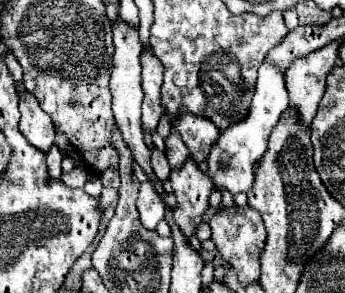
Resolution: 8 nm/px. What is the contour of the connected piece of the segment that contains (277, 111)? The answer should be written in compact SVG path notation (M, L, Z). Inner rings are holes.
M263 62L259 68L259 78L255 84L247 116L241 122L227 126L219 134L217 142L211 146L211 152L207 156L207 166L209 166L207 174L213 180L215 190L229 190L231 194L239 194L239 192L249 192L253 188L253 166L265 154L269 134L287 106L289 106L289 96L283 84L283 74L275 66Z

